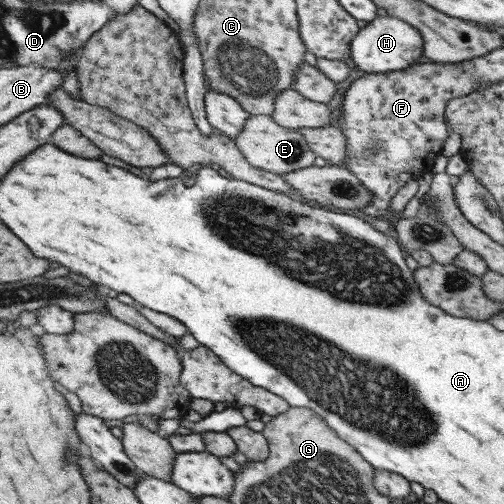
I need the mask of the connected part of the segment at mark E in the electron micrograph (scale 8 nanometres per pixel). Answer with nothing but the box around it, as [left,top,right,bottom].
[235,115,316,175]

